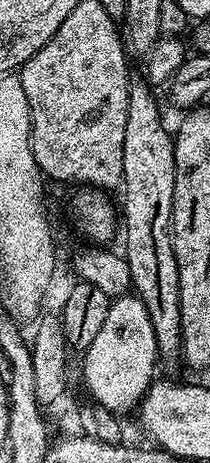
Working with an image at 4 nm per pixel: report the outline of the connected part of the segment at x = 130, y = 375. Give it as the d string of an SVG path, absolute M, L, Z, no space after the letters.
M127 293L109 304L105 324L82 359L84 383L93 400L115 415L133 412L139 406L154 381L154 367L158 365L154 327L140 298Z

